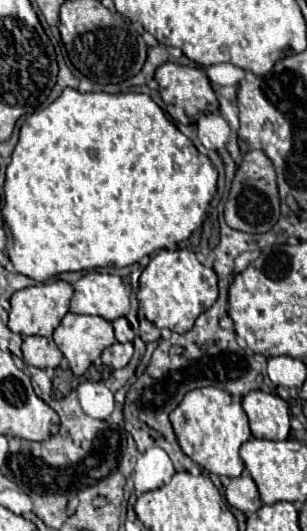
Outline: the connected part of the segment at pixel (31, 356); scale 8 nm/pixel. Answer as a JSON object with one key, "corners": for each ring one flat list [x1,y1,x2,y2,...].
{"corners":[[28,336,22,344,24,362,36,368,56,368,62,362,62,352,54,344,52,338,44,336]]}

